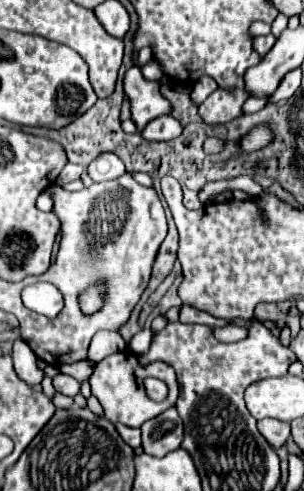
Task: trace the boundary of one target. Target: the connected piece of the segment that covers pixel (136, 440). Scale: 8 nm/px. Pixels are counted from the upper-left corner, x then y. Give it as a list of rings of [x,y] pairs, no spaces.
[[[116,424],[116,430],[120,432],[126,444],[130,444],[132,448],[140,448],[140,428],[128,428],[124,424]]]

